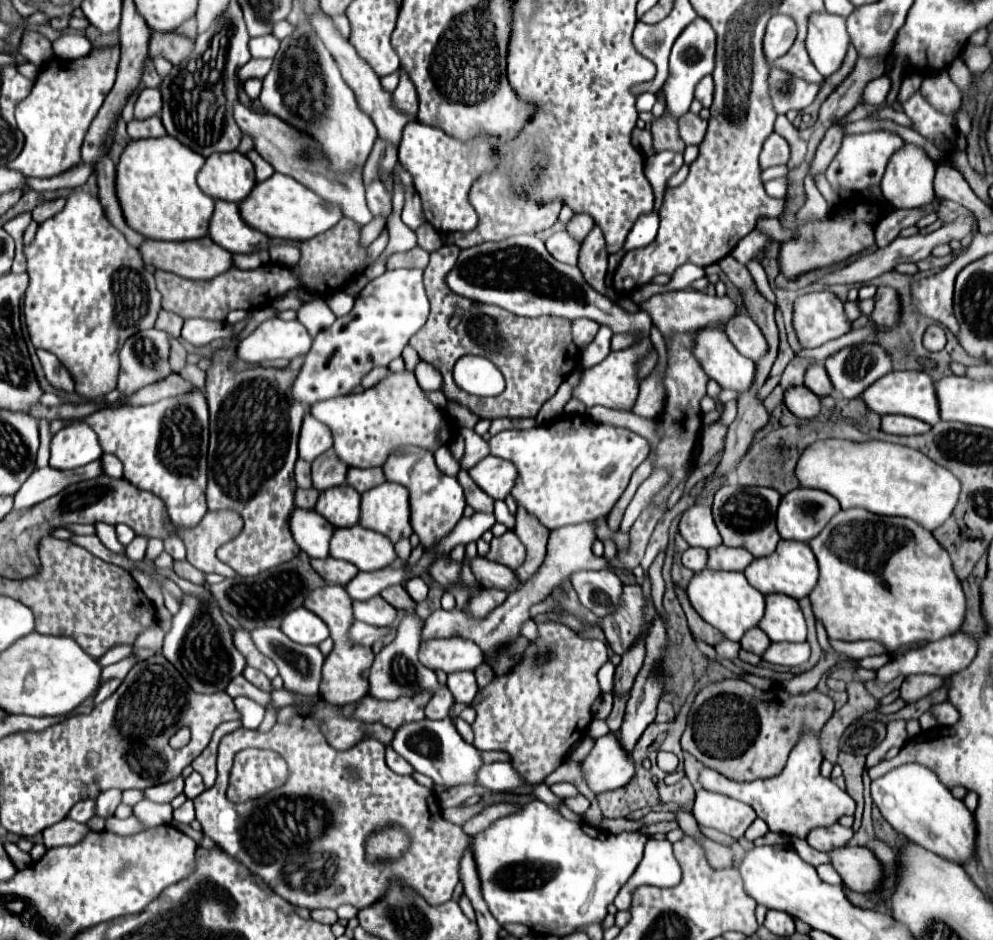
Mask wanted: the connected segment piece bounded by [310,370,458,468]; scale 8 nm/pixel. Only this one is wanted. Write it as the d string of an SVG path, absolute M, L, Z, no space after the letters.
M408 370L400 374L390 372L386 380L370 390L318 402L310 408L310 414L332 430L336 456L354 468L382 466L402 446L420 446L434 452L444 444L448 446L454 434L458 434L456 424L444 420L440 410L426 400L414 374Z

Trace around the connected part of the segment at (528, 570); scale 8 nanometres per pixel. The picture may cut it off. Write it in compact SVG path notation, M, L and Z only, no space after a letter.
M518 506L514 532L526 544L526 550L528 550L526 564L522 564L522 568L518 568L516 572L520 576L524 576L524 580L528 580L536 574L536 570L542 566L542 562L546 558L546 542L548 542L550 530L546 526L542 526L534 516L530 516L530 512L526 512L524 506Z

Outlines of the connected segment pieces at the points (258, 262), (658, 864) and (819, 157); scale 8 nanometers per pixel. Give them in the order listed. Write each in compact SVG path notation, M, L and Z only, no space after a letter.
M256 252L256 254L250 254L250 256L234 254L234 266L240 268L240 270L254 270L254 268L264 266L266 262L270 262L268 252Z
M648 840L642 862L628 878L628 882L620 888L618 896L614 898L614 906L618 910L628 910L634 888L642 884L676 886L680 880L682 880L682 870L672 852L672 844L668 840Z
M834 124L822 138L822 142L818 144L818 150L814 154L814 160L810 164L810 176L816 178L818 174L826 172L830 160L836 156L838 148L840 148L840 142L842 142L842 126L840 124Z

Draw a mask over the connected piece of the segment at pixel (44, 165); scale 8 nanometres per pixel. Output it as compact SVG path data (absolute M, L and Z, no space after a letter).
M114 46L96 48L78 60L56 58L52 64L42 66L32 92L16 106L16 122L20 132L24 132L26 142L20 156L14 162L8 162L8 168L14 168L24 176L50 178L76 166L80 162L80 146L88 126L114 86L118 58L120 50Z

